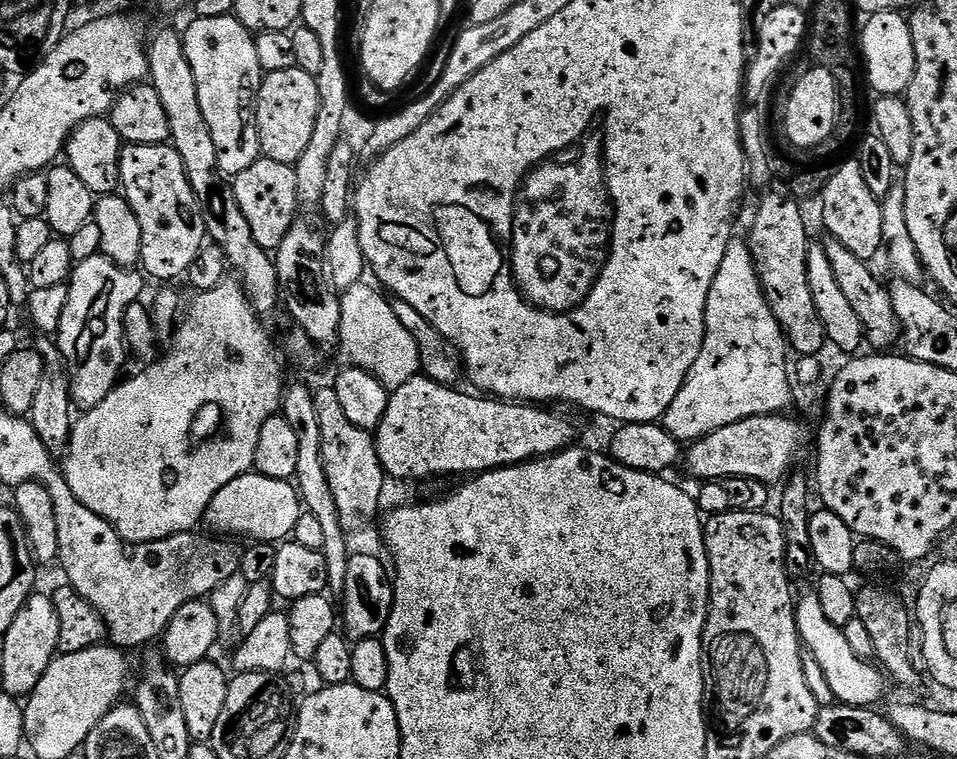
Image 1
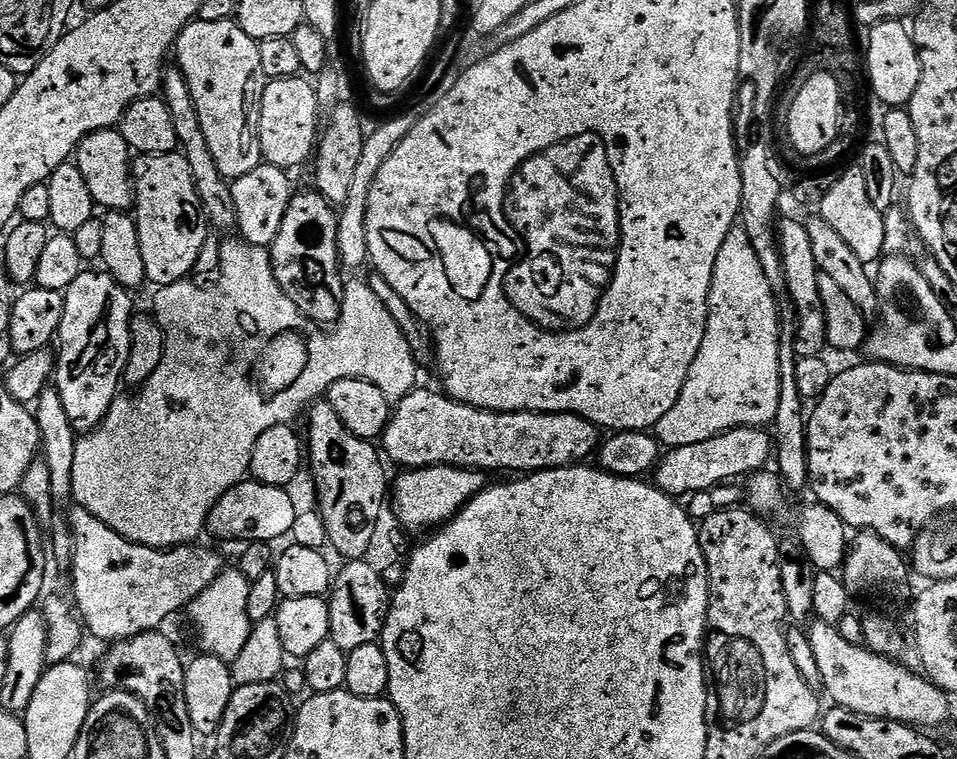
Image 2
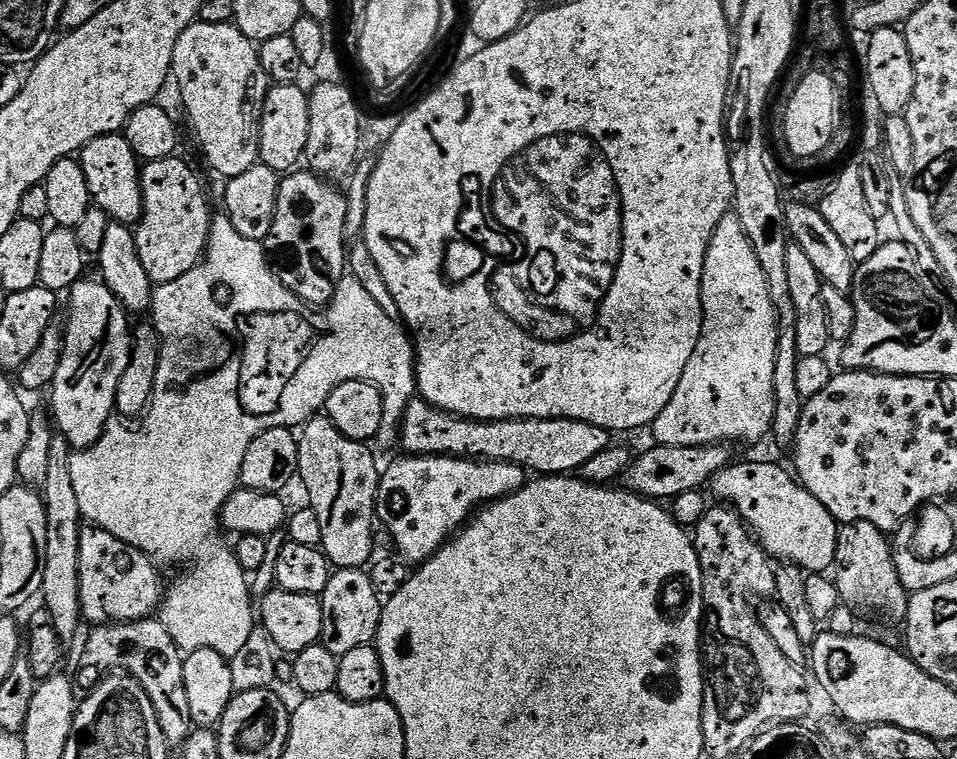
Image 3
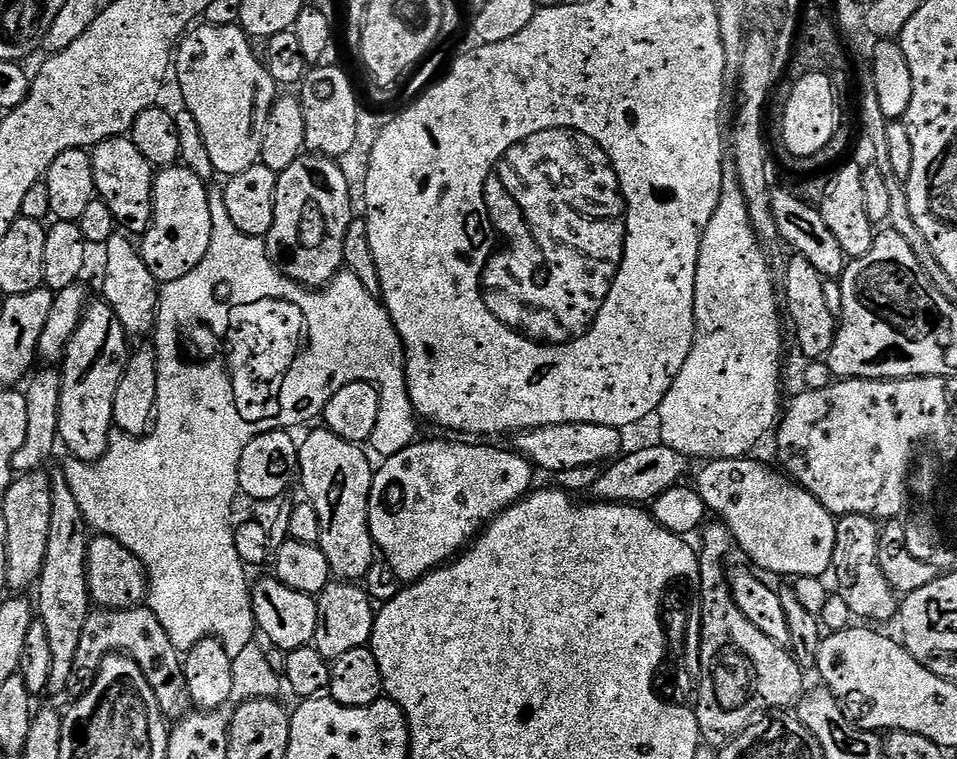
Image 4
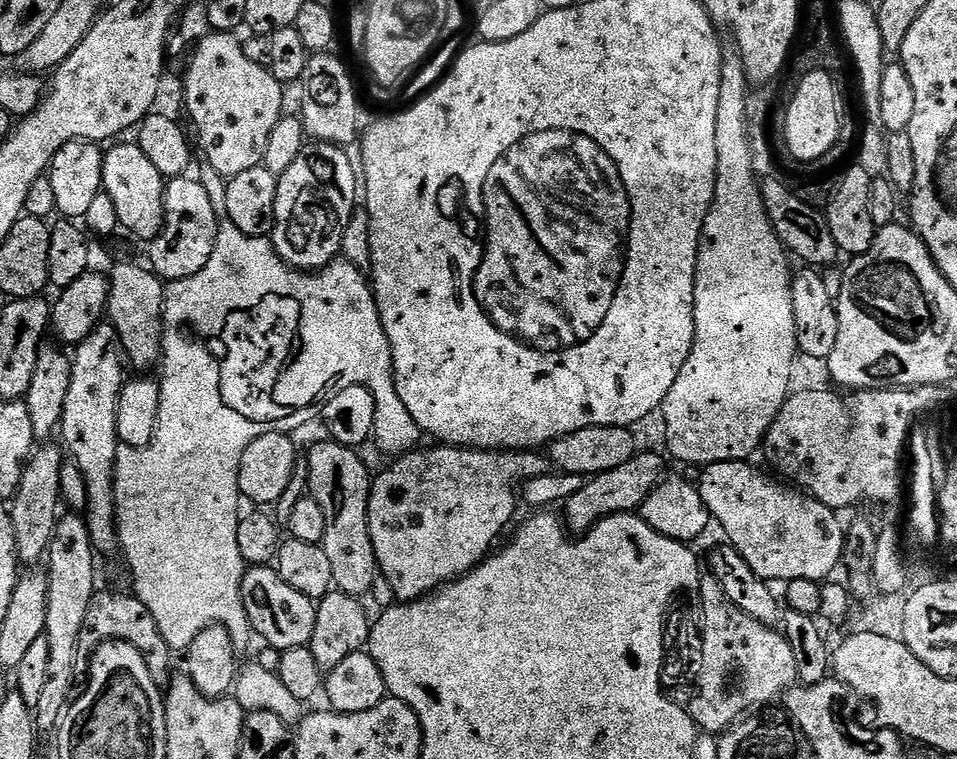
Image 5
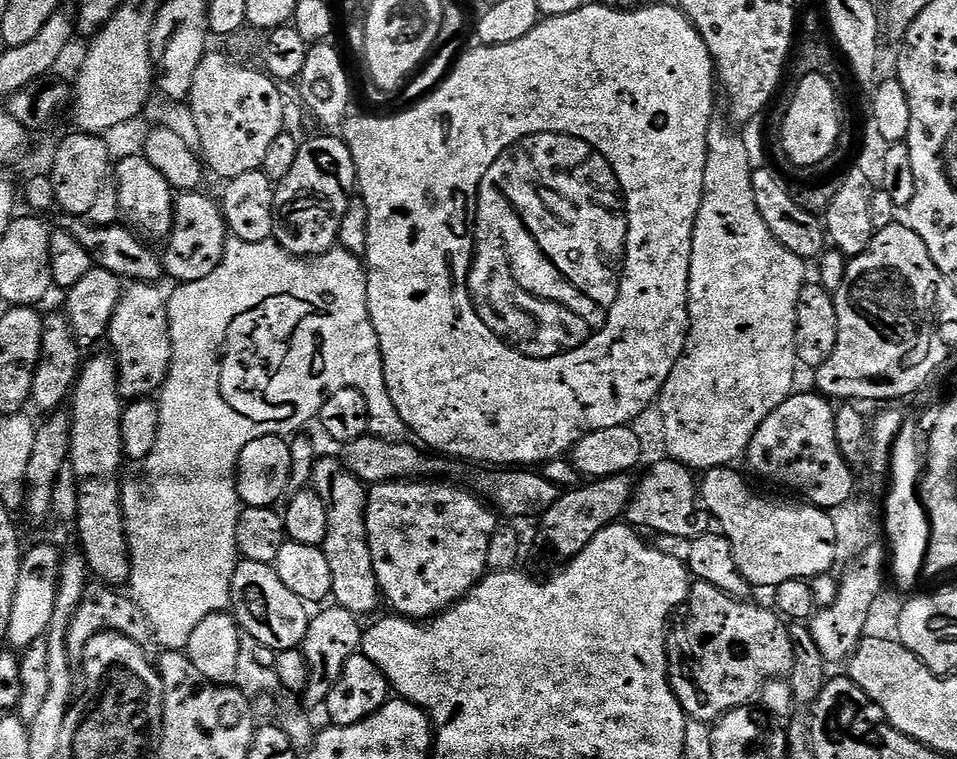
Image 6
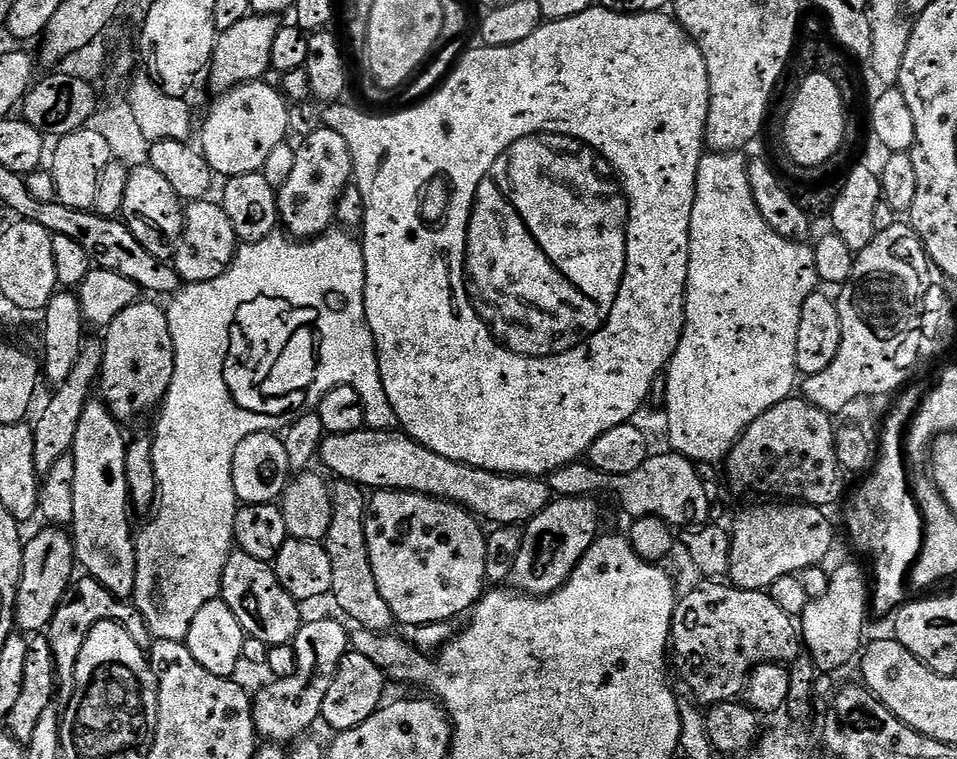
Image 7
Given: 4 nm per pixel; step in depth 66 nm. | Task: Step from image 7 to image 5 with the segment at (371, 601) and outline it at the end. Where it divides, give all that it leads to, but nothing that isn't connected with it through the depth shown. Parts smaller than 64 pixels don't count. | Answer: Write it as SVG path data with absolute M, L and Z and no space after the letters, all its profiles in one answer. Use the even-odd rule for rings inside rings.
M324 438L321 444L314 445L306 452L306 459L309 464L307 491L311 499L322 506L322 514L326 514L326 534L322 547L326 550L326 558L330 558L332 583L347 596L364 598L375 586L376 580L378 584L378 569L368 529L368 503L374 476L372 472L368 473L360 454L357 449Z

